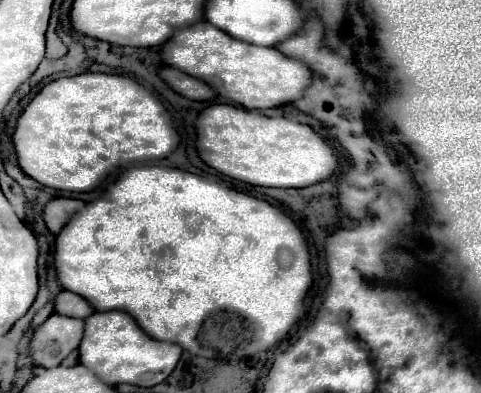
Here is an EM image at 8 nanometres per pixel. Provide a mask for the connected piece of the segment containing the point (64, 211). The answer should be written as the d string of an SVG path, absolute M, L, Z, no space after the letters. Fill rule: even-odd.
M54 198L44 208L44 220L52 234L60 234L60 230L68 224L68 218L76 214L76 210L82 210L84 202L74 198Z

